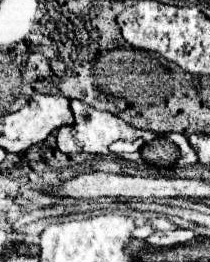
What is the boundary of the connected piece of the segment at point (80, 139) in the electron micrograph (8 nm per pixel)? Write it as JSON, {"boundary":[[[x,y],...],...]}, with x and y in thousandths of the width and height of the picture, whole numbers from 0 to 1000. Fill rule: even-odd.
{"boundary":[[[338,378],[357,477],[271,500],[271,561],[300,584],[471,584],[510,592],[510,561],[557,538],[614,538],[614,477],[519,424],[471,424],[433,401]]]}

